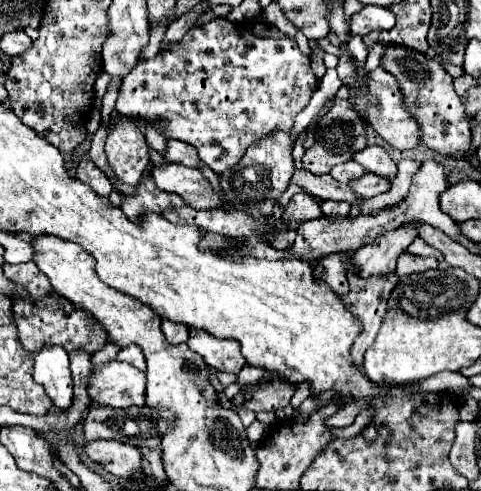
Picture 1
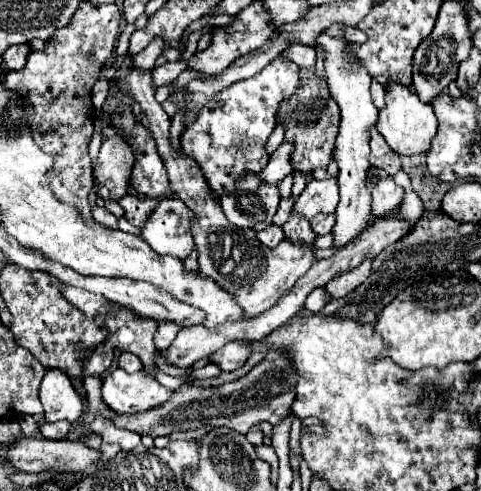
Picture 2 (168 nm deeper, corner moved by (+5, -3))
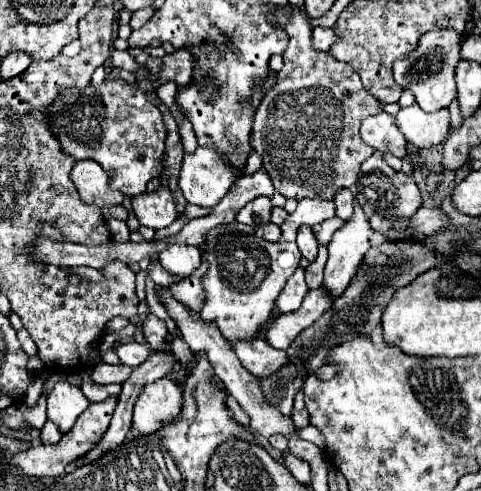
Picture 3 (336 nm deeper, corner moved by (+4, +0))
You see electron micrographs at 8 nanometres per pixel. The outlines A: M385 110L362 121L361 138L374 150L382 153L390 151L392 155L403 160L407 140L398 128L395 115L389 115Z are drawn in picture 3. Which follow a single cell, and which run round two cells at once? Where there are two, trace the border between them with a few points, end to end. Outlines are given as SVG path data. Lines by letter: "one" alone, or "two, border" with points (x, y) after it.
A: one

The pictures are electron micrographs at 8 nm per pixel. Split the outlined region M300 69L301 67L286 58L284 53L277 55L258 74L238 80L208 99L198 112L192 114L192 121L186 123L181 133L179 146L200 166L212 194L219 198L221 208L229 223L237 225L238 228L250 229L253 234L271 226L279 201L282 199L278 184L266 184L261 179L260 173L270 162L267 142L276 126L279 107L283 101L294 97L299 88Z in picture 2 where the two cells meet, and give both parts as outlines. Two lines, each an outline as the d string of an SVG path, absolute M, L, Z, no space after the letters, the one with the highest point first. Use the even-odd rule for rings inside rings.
M284 53L279 54L258 74L217 92L184 126L179 146L200 166L215 197L231 193L241 173L261 173L270 162L267 142L276 126L280 105L294 97L299 88L300 69Z
M245 171L239 175L233 191L222 194L219 202L229 223L237 225L238 228L250 229L255 234L271 226L281 199L278 184L266 184L260 173Z

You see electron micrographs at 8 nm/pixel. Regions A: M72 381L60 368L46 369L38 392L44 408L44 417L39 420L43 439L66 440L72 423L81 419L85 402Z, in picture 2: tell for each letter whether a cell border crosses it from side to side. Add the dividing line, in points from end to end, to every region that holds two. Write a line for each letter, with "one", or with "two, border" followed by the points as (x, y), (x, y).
A: two, border (42, 419), (48, 421), (67, 419), (72, 422)

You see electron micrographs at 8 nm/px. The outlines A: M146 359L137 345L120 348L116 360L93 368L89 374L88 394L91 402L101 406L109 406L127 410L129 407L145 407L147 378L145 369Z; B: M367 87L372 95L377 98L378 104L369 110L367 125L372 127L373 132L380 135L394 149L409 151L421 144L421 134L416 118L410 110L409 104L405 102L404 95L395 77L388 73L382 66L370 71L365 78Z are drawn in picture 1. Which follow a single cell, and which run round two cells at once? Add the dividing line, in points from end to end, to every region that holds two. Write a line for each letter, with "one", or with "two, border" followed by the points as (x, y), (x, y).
A: two, border (116, 360), (128, 362), (144, 372)
B: one

